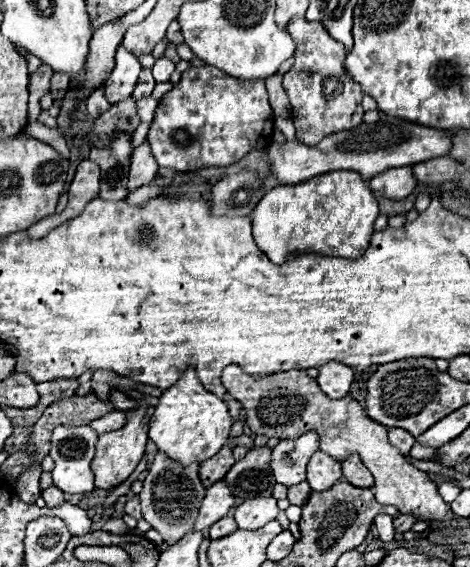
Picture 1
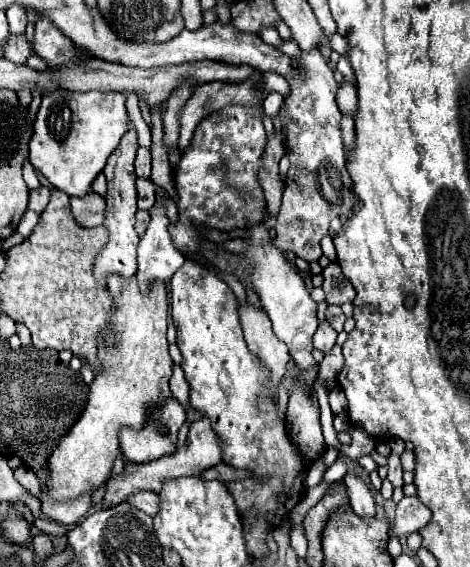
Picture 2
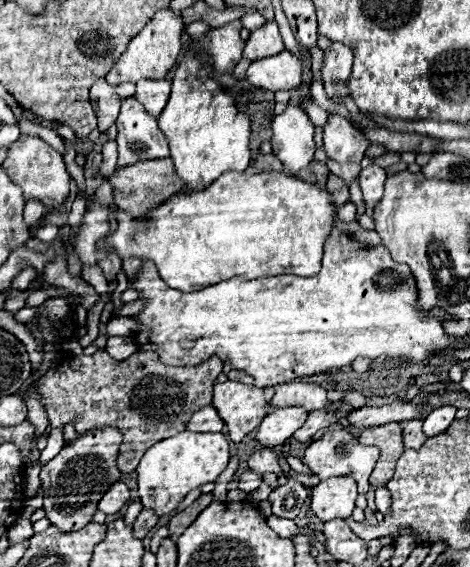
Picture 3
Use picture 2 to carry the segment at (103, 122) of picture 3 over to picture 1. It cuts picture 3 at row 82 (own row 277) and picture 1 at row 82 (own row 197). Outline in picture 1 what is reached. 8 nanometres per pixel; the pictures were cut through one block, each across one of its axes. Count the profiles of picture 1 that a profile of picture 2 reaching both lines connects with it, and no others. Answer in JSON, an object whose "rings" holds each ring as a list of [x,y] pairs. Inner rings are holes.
{"rings":[[[120,46],[116,52],[116,66],[104,84],[106,98],[112,104],[120,102],[124,98],[130,98],[134,92],[134,86],[138,84],[140,70],[142,70],[142,66],[140,66],[138,58],[132,52],[128,52],[124,46]]]}

